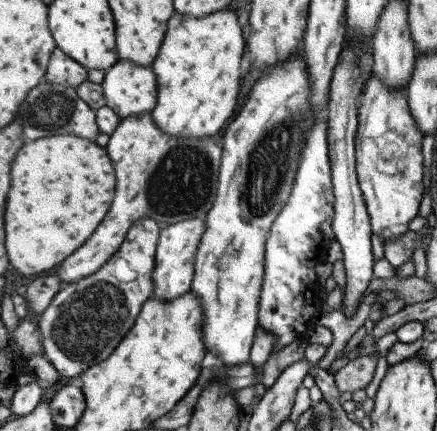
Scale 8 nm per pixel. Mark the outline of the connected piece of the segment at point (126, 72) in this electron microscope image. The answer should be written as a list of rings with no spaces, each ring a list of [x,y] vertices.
[[[118,60],[105,71],[101,88],[105,107],[114,112],[121,121],[128,116],[150,113],[156,105],[156,78],[151,66],[136,66],[128,60]]]

